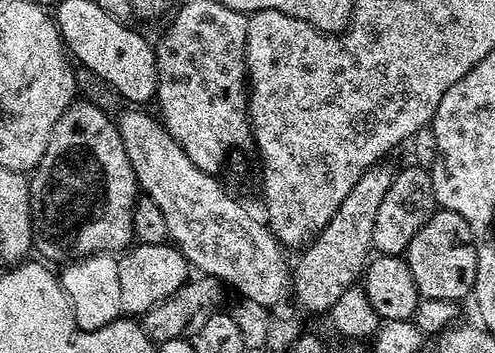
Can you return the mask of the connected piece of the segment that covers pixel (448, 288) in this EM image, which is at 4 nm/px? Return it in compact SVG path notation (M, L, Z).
M439 210L420 226L420 234L412 238L408 250L404 253L406 265L412 270L412 278L416 278L418 295L423 300L428 298L444 298L455 302L469 297L476 282L476 266L478 251L472 234L472 226L460 218L460 214Z

